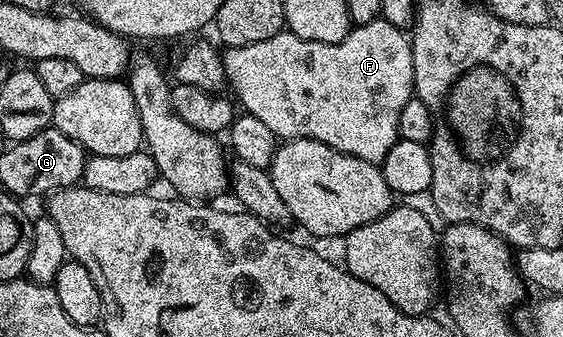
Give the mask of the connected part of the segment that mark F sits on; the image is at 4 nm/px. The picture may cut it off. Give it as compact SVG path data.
M376 19L362 27L354 26L347 37L338 43L320 43L319 41L307 41L299 37L294 31L288 29L281 31L275 37L267 37L267 41L259 41L256 45L243 45L242 47L230 47L224 52L225 78L228 86L233 87L232 94L236 102L243 106L244 114L259 117L271 129L271 133L277 135L278 140L288 141L290 139L314 139L331 149L341 151L351 157L359 157L368 163L380 165L387 157L391 145L398 141L399 113L403 105L407 105L409 99L414 98L413 90L413 44L410 36L402 28L391 25L385 19Z

